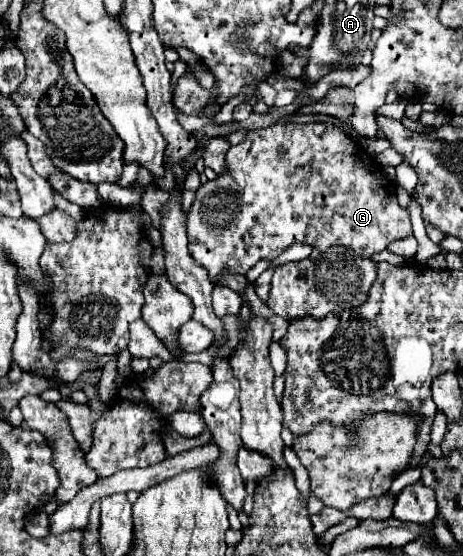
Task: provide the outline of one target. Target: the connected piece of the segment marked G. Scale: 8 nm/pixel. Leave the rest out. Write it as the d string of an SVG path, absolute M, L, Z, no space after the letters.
M275 123L249 131L245 141L227 151L227 173L199 187L187 215L189 253L209 271L211 279L219 273L245 275L257 261L273 261L293 243L305 243L321 251L331 245L343 245L355 249L361 257L371 257L383 251L391 241L411 235L409 211L397 203L385 171L359 143L333 123Z

